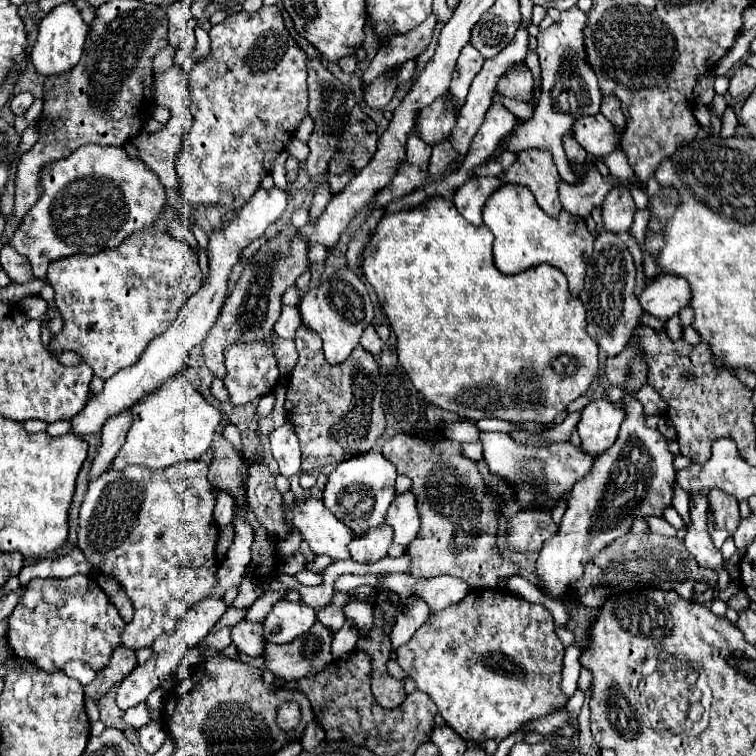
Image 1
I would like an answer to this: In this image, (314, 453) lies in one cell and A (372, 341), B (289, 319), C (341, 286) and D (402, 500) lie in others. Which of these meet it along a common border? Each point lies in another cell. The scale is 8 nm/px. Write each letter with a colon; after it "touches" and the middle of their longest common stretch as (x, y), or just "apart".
A: touches (366, 350)
B: touches (296, 330)
C: touches (322, 348)
D: apart

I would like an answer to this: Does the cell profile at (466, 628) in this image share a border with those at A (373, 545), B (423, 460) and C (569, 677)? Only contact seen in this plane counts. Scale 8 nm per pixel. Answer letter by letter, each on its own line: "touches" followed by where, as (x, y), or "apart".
A: apart
B: touches (483, 588)
C: touches (560, 676)

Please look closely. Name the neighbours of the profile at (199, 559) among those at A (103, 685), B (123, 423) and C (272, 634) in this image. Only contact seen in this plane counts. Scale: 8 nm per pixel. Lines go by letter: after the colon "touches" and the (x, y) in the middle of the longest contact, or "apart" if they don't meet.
A: touches (128, 648)
B: touches (100, 475)
C: apart

